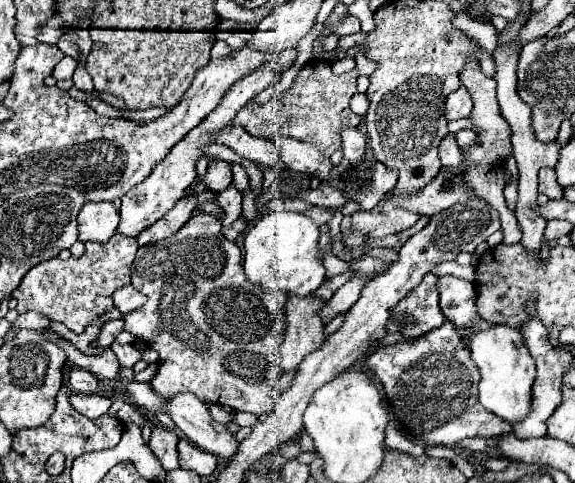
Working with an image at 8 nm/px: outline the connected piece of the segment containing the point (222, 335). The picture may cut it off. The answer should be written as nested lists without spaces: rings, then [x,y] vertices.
[[[200,213],[200,215],[192,215],[190,221],[178,231],[174,233],[172,237],[168,239],[162,239],[162,241],[156,241],[156,243],[150,243],[150,245],[144,245],[144,247],[138,247],[138,253],[136,253],[136,259],[134,259],[134,273],[132,273],[132,285],[142,291],[148,301],[124,315],[124,329],[128,333],[132,333],[136,339],[140,339],[142,343],[146,343],[148,347],[156,349],[158,351],[158,373],[152,381],[152,387],[156,393],[160,395],[174,395],[178,391],[190,391],[194,395],[198,395],[198,399],[208,399],[210,403],[216,403],[216,405],[226,405],[230,407],[232,411],[250,411],[250,413],[256,413],[256,415],[262,415],[266,411],[272,411],[276,405],[278,405],[278,379],[282,373],[278,373],[278,349],[282,345],[282,337],[284,337],[284,329],[286,329],[286,301],[288,301],[288,295],[286,293],[270,293],[270,289],[258,289],[258,285],[250,283],[242,271],[242,255],[240,255],[240,249],[234,241],[228,241],[224,235],[222,235],[222,223],[218,223],[216,217],[208,215],[208,213]]]

